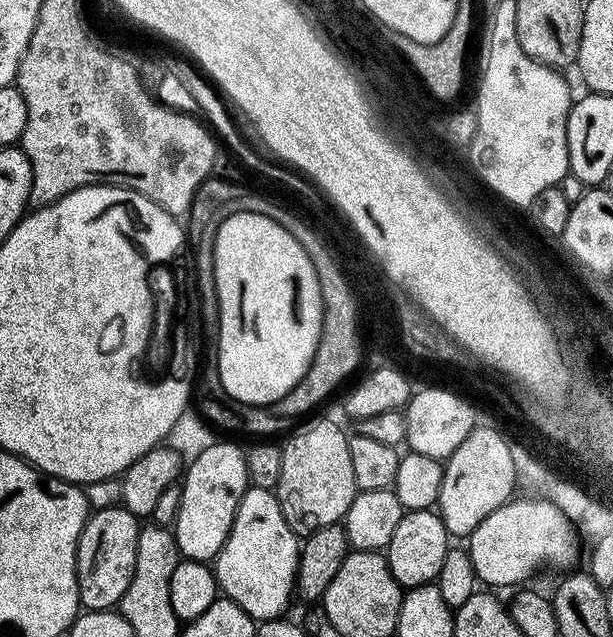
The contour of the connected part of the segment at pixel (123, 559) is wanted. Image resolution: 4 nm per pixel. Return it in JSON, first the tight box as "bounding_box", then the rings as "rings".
{"bounding_box":[76,507,141,610],"rings":[[[123,507],[98,509],[89,516],[76,548],[76,578],[80,604],[85,610],[115,610],[119,606],[134,575],[141,528],[137,517]]]}

